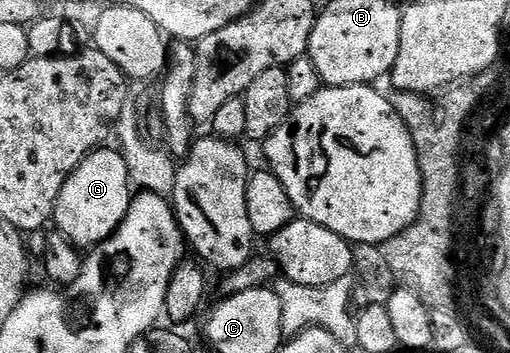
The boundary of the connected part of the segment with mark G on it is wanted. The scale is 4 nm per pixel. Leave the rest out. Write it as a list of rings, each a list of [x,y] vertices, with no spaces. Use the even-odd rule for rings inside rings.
[[[102,146],[83,158],[67,182],[63,182],[63,190],[59,190],[52,223],[56,231],[64,235],[77,250],[92,250],[111,238],[129,209],[131,185],[127,162],[116,147],[109,147]]]

